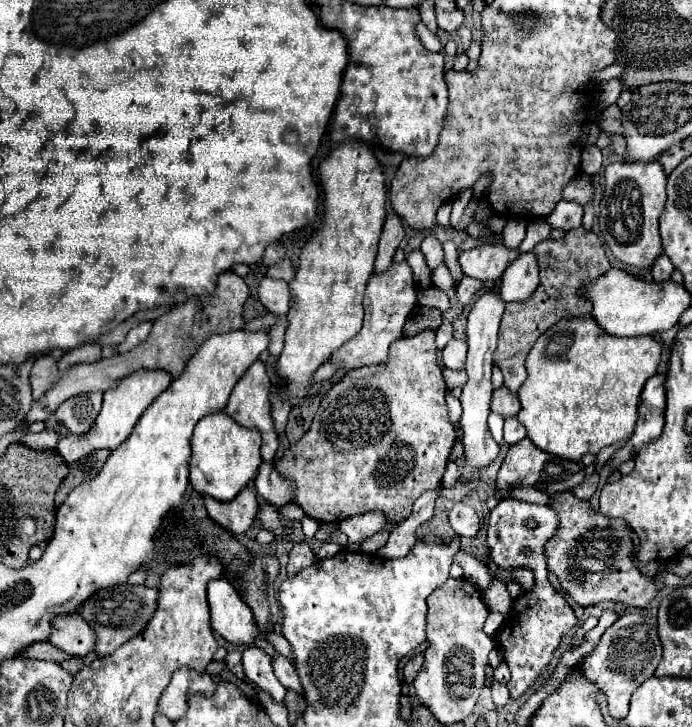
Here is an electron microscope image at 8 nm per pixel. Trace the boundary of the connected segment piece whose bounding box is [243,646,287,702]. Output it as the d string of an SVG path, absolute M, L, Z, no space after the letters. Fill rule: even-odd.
M249 646L243 652L243 668L245 668L245 676L251 682L255 682L261 690L269 692L275 698L275 702L283 702L287 690L275 678L273 668L271 668L271 656L269 654L265 654L257 646Z

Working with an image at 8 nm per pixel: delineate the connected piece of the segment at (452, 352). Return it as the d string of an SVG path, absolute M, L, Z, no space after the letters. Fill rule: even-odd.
M451 340L443 348L443 364L453 370L463 370L465 368L465 356L467 356L467 342L465 340Z

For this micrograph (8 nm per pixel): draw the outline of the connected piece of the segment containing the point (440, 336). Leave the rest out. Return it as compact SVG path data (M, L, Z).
M443 321L441 326L436 331L436 344L439 349L439 344L447 344L453 338L453 326L448 321Z

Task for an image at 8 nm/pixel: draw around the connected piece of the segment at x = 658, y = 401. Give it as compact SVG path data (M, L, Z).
M661 372L647 380L647 384L641 392L639 420L635 424L635 434L611 458L613 466L619 466L621 462L631 460L639 448L643 448L647 442L659 438L663 424L665 424L665 374Z

